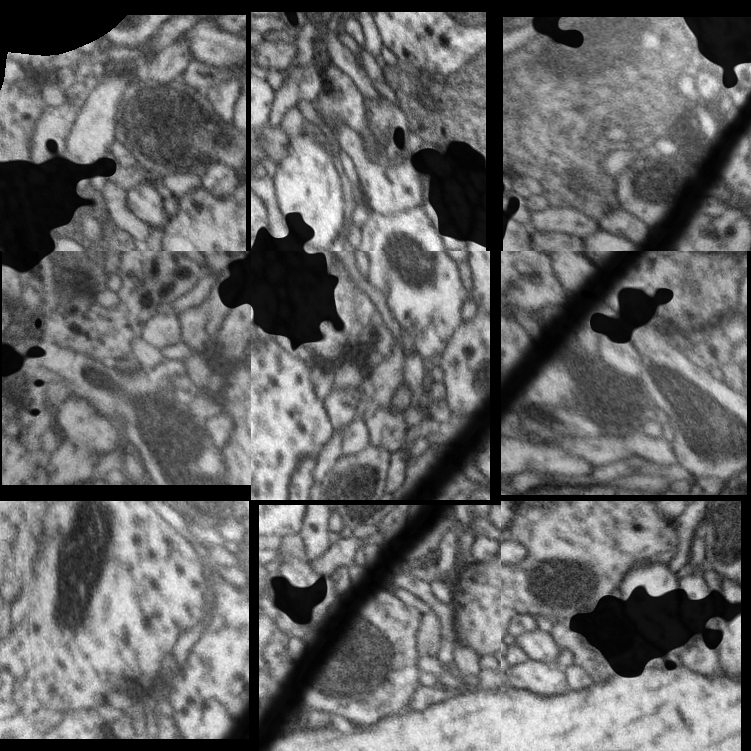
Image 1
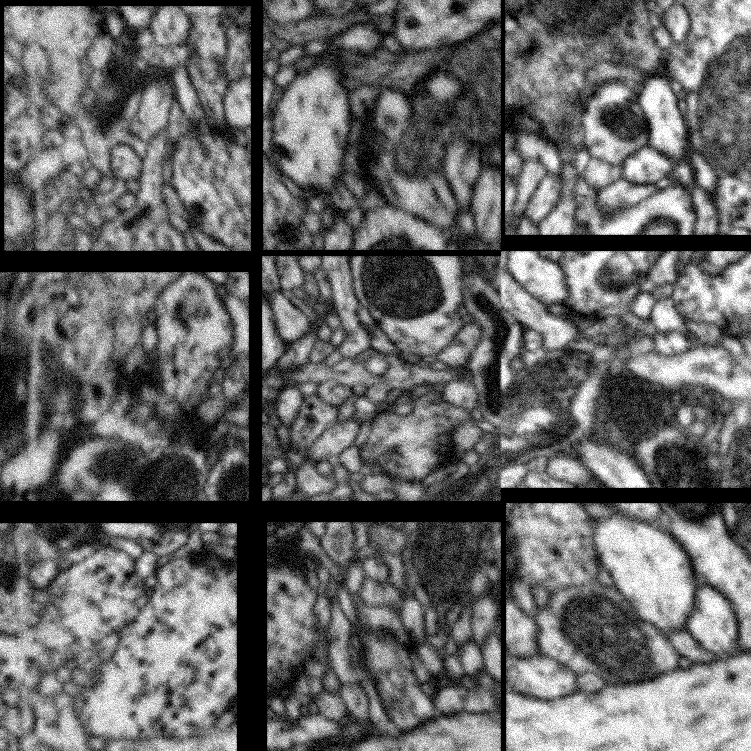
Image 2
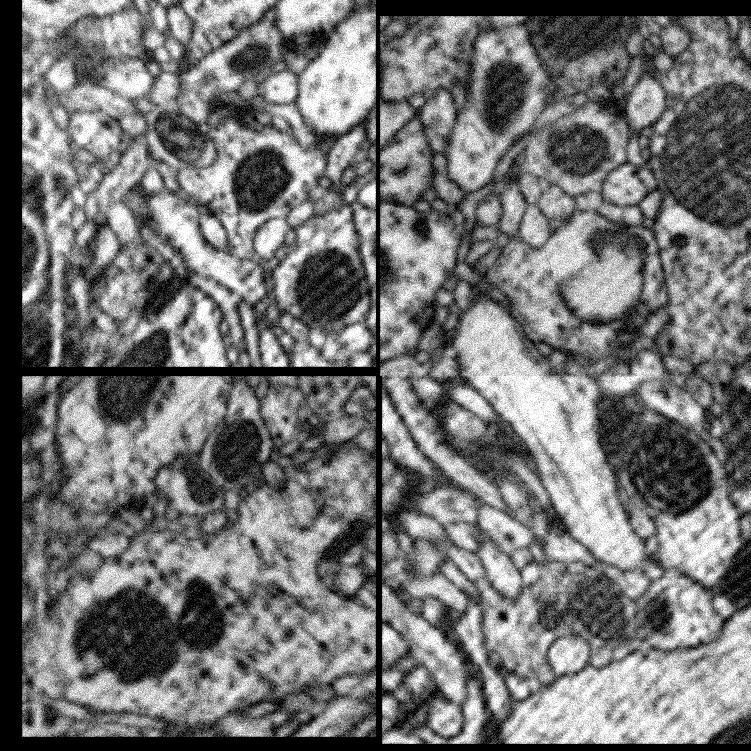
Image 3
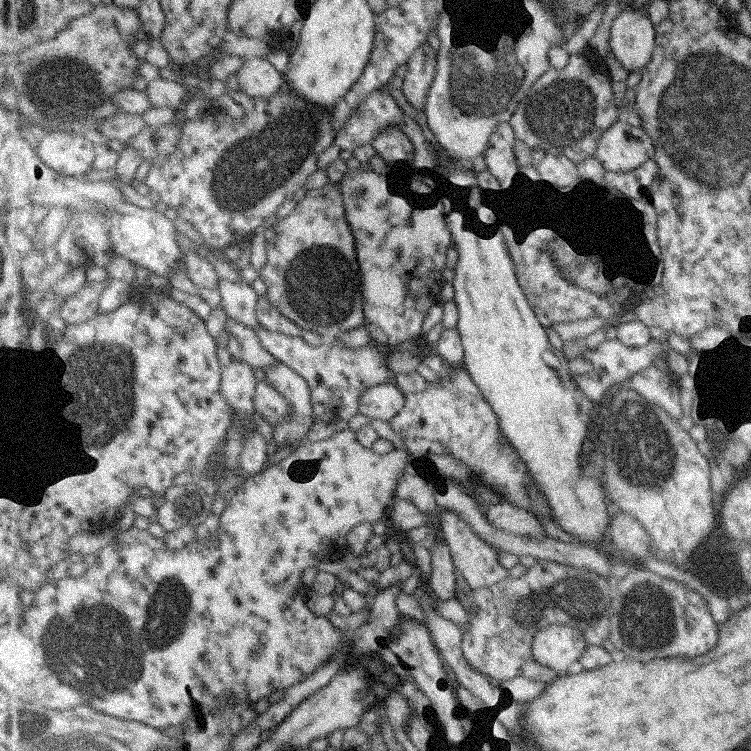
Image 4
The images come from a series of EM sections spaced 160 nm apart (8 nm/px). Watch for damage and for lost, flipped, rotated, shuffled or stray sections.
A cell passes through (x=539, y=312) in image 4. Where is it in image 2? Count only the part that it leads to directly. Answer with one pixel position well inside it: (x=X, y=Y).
(x=621, y=257)

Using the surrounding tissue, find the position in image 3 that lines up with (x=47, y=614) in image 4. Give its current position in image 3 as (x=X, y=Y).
(x=72, y=601)

